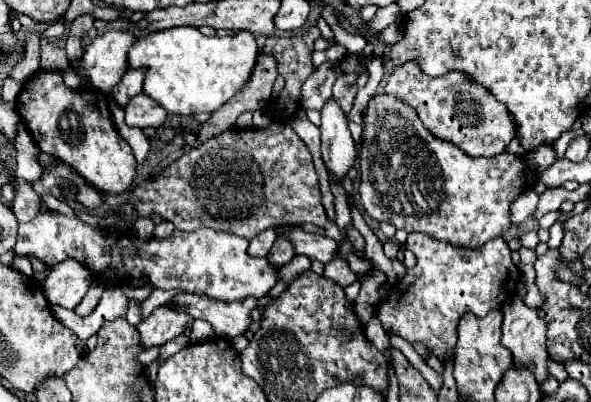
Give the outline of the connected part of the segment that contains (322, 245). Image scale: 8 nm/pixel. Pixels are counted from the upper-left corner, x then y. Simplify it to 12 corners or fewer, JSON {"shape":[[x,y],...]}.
{"shape":[[275,227],[295,245],[297,255],[321,263],[337,257],[337,241],[305,233],[301,227]]}

